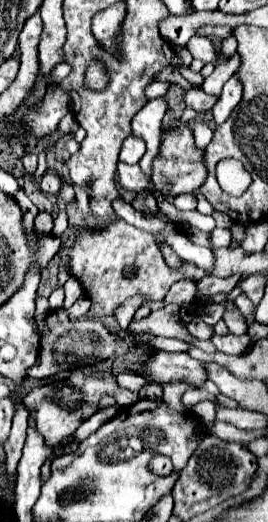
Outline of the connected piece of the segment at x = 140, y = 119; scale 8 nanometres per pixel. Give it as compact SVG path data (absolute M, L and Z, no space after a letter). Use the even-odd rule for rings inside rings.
M165 97L151 99L135 117L133 117L133 133L147 141L147 157L150 162L140 162L142 171L151 179L152 162L159 153L161 133L163 133L163 117L167 111Z

